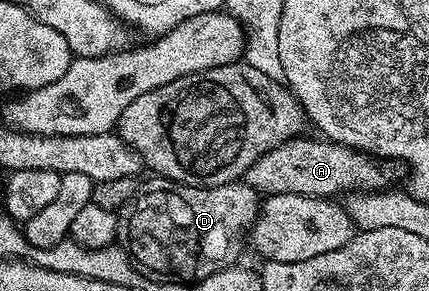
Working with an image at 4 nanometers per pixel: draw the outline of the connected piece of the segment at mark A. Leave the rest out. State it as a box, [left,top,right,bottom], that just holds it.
[245,135,394,199]

